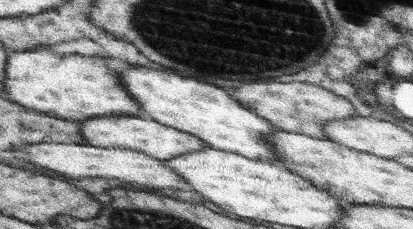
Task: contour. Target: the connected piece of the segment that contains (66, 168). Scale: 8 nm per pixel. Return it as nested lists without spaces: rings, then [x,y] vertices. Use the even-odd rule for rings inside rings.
[[[41,143],[23,146],[16,149],[17,157],[39,164],[40,167],[50,169],[67,180],[77,180],[86,176],[102,176],[103,178],[122,178],[126,182],[135,182],[150,190],[166,192],[170,189],[192,191],[193,185],[181,176],[166,161],[162,161],[146,152],[129,150],[128,148],[100,148],[90,144]]]

